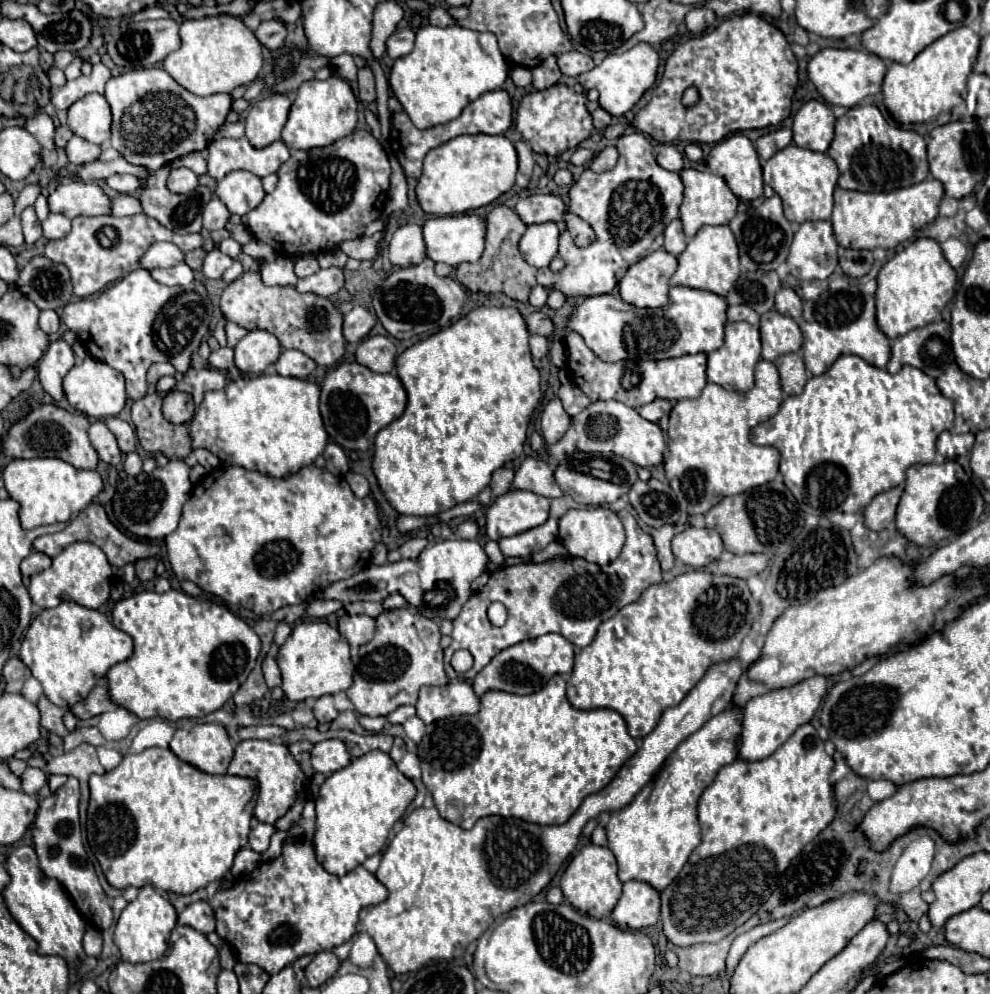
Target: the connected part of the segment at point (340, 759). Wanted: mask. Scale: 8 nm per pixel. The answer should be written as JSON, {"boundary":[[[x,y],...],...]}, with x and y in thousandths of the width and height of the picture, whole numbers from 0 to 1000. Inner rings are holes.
{"boundary":[[[341,742],[325,744],[325,746],[317,748],[317,753],[315,753],[315,773],[329,781],[352,771],[354,763],[356,761],[352,759],[347,746]]]}

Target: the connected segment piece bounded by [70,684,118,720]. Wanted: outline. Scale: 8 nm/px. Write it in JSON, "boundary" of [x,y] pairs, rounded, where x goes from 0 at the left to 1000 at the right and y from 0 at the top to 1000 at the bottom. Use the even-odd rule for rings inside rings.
{"boundary":[[[99,688],[93,698],[89,698],[89,702],[85,702],[83,706],[79,706],[77,710],[73,710],[71,714],[77,718],[77,722],[93,722],[99,718],[105,718],[109,714],[117,714],[119,710],[113,706],[111,698],[109,698],[109,690],[107,688]]]}

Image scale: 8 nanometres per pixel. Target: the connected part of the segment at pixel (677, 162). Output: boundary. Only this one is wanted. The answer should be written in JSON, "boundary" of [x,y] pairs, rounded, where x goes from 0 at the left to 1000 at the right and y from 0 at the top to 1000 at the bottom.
{"boundary":[[[663,145],[661,147],[661,159],[671,171],[679,171],[679,173],[687,173],[689,171],[691,157],[679,145]]]}

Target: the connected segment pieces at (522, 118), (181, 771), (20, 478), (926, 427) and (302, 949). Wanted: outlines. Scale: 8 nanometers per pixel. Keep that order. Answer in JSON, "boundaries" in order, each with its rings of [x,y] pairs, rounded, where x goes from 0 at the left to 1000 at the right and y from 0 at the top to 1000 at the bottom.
{"boundaries":[[[[560,85],[547,93],[531,95],[521,111],[521,131],[541,155],[566,157],[574,151],[582,151],[584,145],[596,139],[600,131],[598,115],[594,113],[592,103],[592,95],[582,95],[572,85]]],[[[147,753],[141,759],[127,759],[111,777],[93,779],[87,843],[111,891],[125,895],[129,891],[143,893],[152,889],[176,899],[194,899],[212,887],[228,883],[238,857],[251,849],[257,817],[253,807],[259,801],[259,793],[261,787],[257,783],[214,781],[184,767],[170,753]]],[[[30,461],[12,463],[2,475],[4,490],[10,501],[20,505],[20,525],[24,533],[69,525],[81,513],[85,513],[103,493],[103,481],[97,473],[79,473],[61,461]]],[[[848,358],[830,378],[822,378],[816,382],[816,386],[812,388],[812,394],[806,396],[806,398],[796,398],[790,408],[788,408],[788,414],[766,427],[762,433],[760,433],[760,439],[758,443],[762,447],[768,447],[768,449],[782,449],[786,451],[790,463],[788,463],[788,477],[792,479],[792,487],[796,489],[796,493],[800,493],[804,505],[808,507],[808,511],[814,515],[814,517],[822,517],[822,519],[832,519],[832,517],[838,517],[838,515],[867,515],[871,513],[873,509],[879,507],[879,503],[893,495],[893,493],[899,493],[907,487],[911,487],[915,483],[915,473],[923,467],[939,467],[945,459],[945,441],[949,435],[954,433],[962,433],[962,427],[964,427],[964,404],[960,400],[956,400],[947,390],[945,390],[945,384],[943,380],[935,378],[931,372],[923,370],[923,368],[913,368],[907,376],[899,376],[897,372],[893,370],[885,370],[877,364],[873,364],[869,358]]],[[[301,845],[287,849],[279,865],[265,867],[234,893],[220,895],[212,911],[218,920],[218,940],[236,954],[240,966],[261,970],[271,980],[281,980],[303,962],[335,956],[356,946],[362,918],[390,903],[390,891],[368,871],[349,881],[337,881],[321,869],[315,847]]]]}

